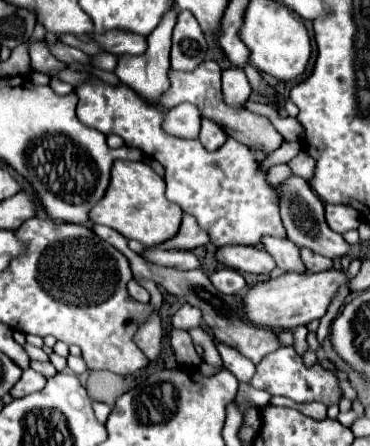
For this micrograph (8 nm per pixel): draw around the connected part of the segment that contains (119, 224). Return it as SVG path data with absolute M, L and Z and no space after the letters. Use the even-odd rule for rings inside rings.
M118 159L112 165L112 177L106 195L90 209L90 221L112 227L124 237L128 235L128 239L136 239L146 247L154 247L174 237L182 221L182 209L166 199L164 187L164 179L150 165L142 161L134 163Z

